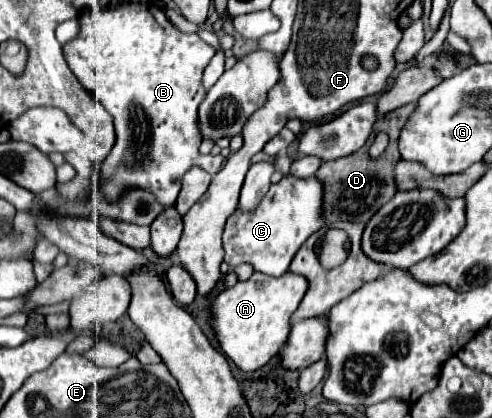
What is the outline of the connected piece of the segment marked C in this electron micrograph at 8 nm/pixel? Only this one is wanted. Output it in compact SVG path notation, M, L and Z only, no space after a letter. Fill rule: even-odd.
M286 175L278 183L270 185L270 191L264 195L254 211L234 211L230 215L222 235L226 251L224 261L232 269L238 263L252 263L256 271L278 277L288 271L296 251L322 225L322 183L318 183L318 179L314 177L298 179Z

